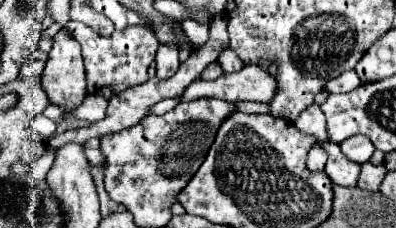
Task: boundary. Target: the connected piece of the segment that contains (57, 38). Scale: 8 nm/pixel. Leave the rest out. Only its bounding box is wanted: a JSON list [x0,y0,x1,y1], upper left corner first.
[43,28,85,112]

